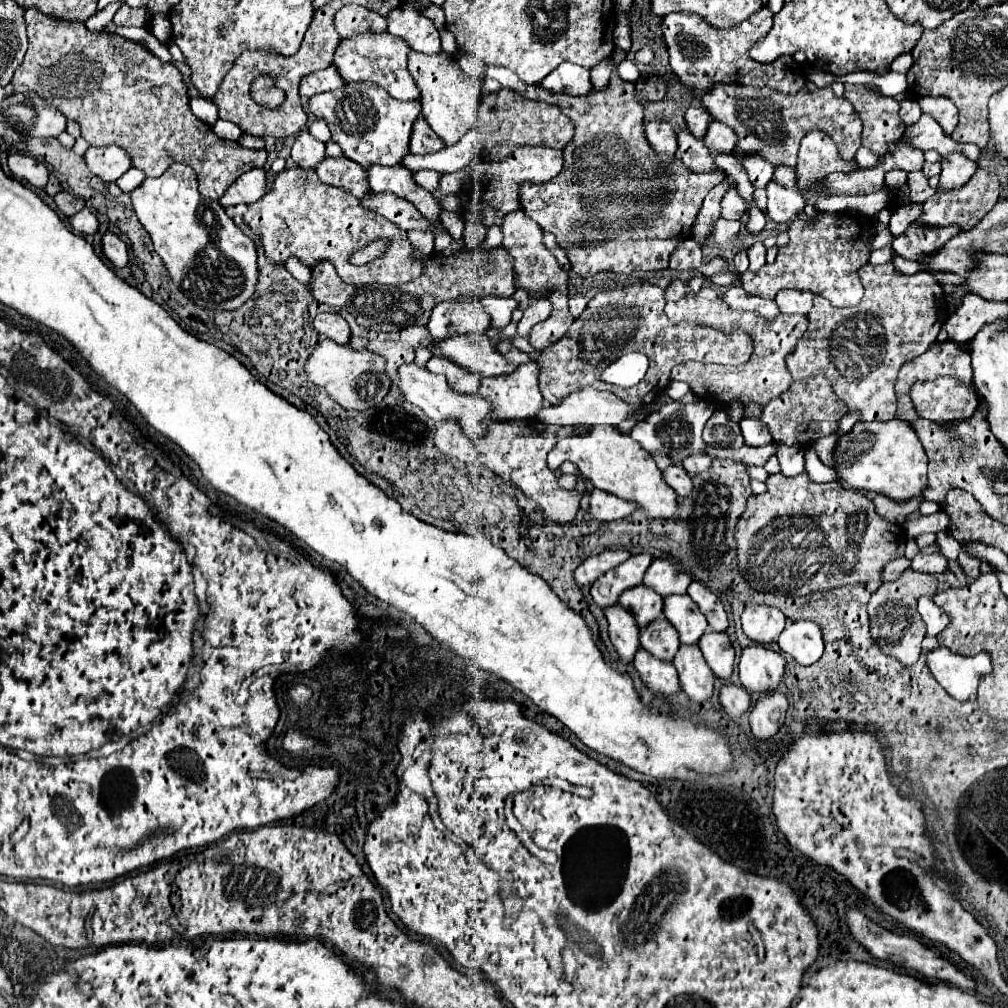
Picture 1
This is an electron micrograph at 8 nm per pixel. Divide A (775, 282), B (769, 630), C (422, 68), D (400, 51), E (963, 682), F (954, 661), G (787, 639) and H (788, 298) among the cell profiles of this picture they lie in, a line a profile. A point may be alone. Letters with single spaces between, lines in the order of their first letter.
A
B
C
D
E F
G
H

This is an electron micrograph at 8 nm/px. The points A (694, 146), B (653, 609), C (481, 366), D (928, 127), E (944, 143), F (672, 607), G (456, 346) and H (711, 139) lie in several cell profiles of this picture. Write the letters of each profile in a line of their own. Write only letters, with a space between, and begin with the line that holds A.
A
B
C G
D E
F
H

